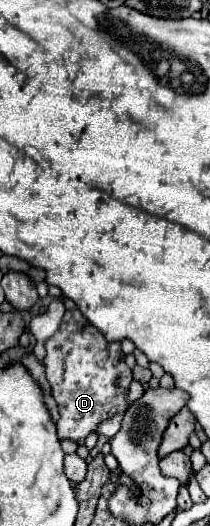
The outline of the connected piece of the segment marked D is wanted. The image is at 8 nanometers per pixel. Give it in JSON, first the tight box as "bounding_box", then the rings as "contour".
{"bounding_box":[45,310,133,440],"contour":[[[67,310],[63,316],[63,322],[59,330],[45,342],[45,372],[47,380],[51,384],[51,396],[57,402],[59,408],[59,420],[57,420],[57,434],[59,438],[69,440],[85,440],[91,432],[97,430],[97,426],[111,418],[117,412],[125,412],[125,396],[129,390],[129,384],[133,380],[131,370],[125,364],[125,354],[121,352],[119,342],[107,342],[103,334],[87,322],[87,318],[79,310]]]}

